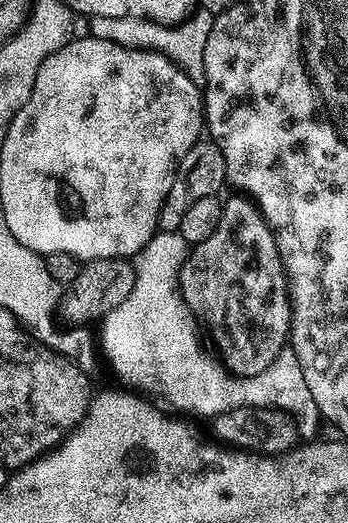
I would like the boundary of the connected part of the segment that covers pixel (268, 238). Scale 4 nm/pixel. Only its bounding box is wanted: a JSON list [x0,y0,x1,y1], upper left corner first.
[178,193,290,377]

